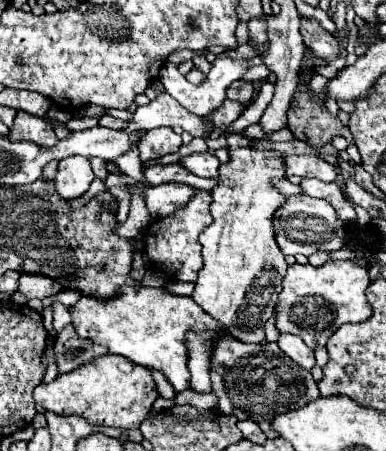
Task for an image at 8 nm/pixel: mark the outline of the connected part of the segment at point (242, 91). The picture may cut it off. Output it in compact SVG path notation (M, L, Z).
M239 80L239 82L233 82L229 88L227 88L227 98L231 100L237 100L237 102L249 102L253 98L253 82L245 82L245 80Z

